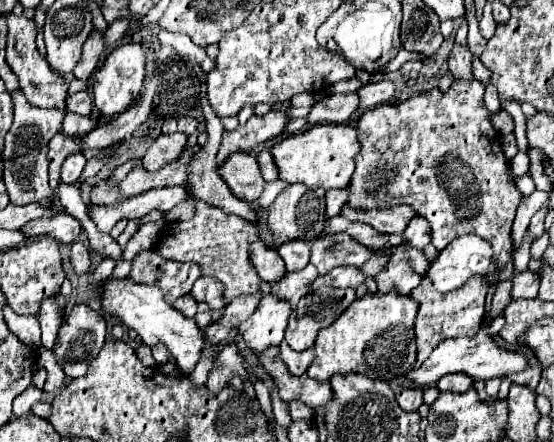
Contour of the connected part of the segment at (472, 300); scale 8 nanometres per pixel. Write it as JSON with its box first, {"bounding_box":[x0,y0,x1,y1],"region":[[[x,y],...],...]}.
{"bounding_box":[410,276,488,366],"region":[[[482,276],[470,278],[466,284],[462,284],[458,290],[452,292],[438,292],[430,278],[422,278],[420,286],[410,292],[410,296],[420,302],[418,322],[414,324],[416,338],[418,338],[418,362],[414,366],[422,366],[422,362],[430,356],[436,342],[442,342],[446,338],[458,338],[458,336],[474,336],[484,320],[486,294],[488,294],[488,284]]]}

